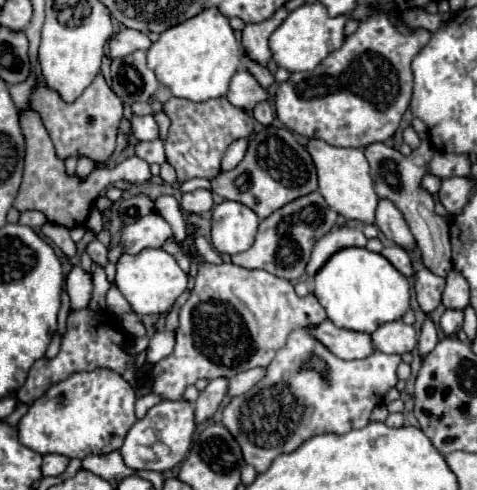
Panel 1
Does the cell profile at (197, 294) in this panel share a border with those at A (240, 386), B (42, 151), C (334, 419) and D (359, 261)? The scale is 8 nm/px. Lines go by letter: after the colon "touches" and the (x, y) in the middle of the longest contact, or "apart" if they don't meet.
A: touches (246, 370)
B: apart
C: touches (285, 343)
D: touches (320, 303)

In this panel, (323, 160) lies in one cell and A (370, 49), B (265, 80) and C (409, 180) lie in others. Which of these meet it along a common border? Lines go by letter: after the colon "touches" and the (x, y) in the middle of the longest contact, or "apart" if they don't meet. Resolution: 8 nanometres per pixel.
A: touches (333, 144)
B: apart
C: touches (369, 174)

